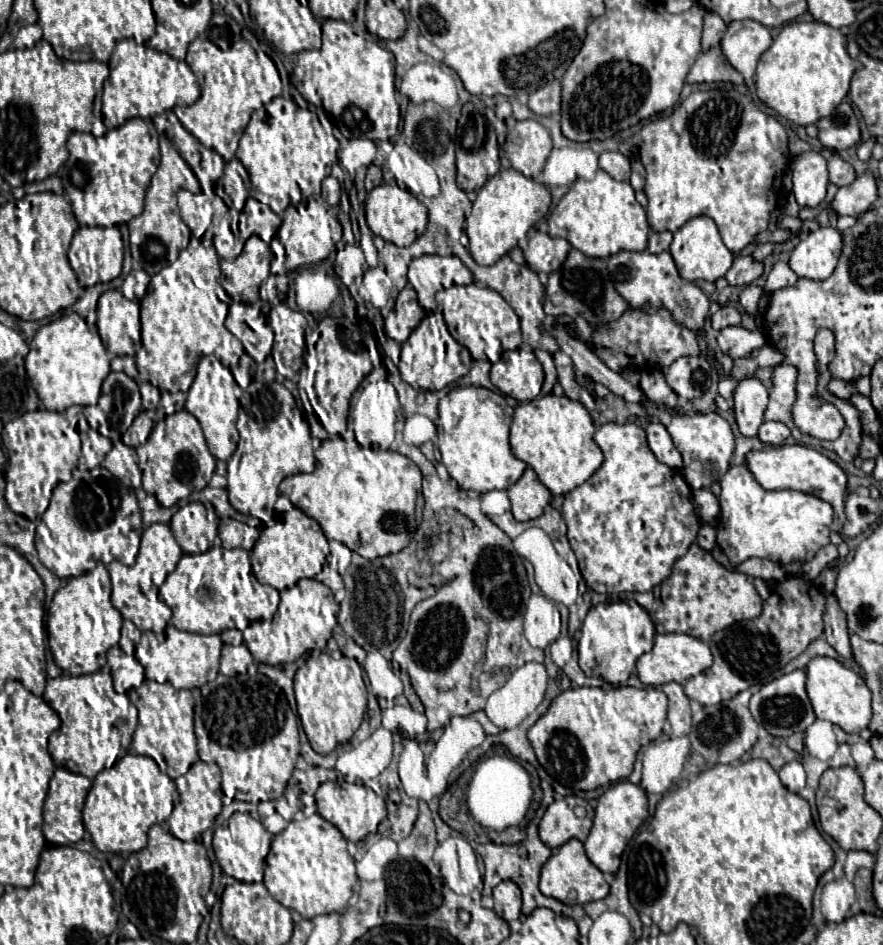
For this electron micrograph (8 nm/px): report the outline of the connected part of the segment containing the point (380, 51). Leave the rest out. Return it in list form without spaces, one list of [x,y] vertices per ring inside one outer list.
[[[344,20],[322,22],[322,48],[298,54],[291,81],[308,103],[330,114],[344,138],[382,142],[398,132],[400,106],[394,88],[394,56],[370,33],[356,34],[354,26]]]

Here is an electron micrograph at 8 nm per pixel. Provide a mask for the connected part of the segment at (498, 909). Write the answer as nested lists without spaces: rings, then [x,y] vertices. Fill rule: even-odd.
[[[510,880],[500,882],[494,888],[494,912],[506,922],[512,922],[520,918],[520,908],[522,908],[520,888]]]

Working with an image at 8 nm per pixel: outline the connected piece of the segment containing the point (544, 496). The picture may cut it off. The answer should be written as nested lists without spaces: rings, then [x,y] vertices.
[[[526,468],[522,478],[508,488],[508,498],[512,502],[512,514],[516,520],[534,520],[550,504],[550,490],[538,480],[532,468]]]

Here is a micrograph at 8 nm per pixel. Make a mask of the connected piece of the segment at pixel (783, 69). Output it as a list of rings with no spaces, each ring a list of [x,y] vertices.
[[[820,22],[786,24],[782,28],[782,32],[778,34],[778,38],[774,40],[774,44],[764,52],[764,56],[760,56],[760,62],[756,68],[758,98],[764,104],[768,104],[770,108],[774,108],[780,116],[784,116],[786,120],[800,124],[800,126],[816,124],[820,118],[830,116],[830,112],[848,96],[850,80],[852,80],[854,72],[858,68],[862,68],[856,60],[852,60],[848,56],[846,44],[848,44],[846,36],[828,24],[820,24]]]

